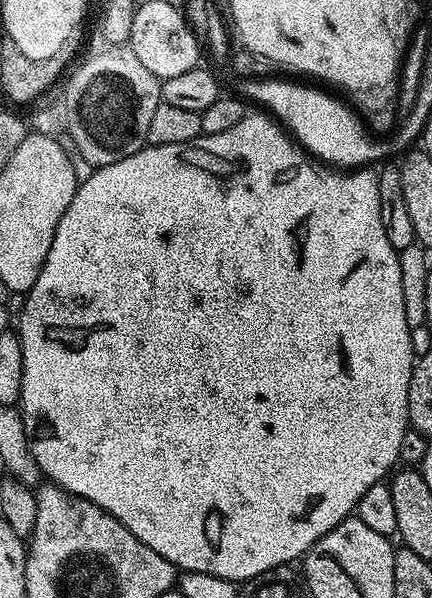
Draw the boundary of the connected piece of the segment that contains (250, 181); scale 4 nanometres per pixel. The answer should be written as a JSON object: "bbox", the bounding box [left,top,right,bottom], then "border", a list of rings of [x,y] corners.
{"bbox":[16,114,416,582],"border":[[[248,114],[240,122],[236,122],[232,130],[224,130],[224,134],[203,134],[192,142],[172,146],[152,144],[128,158],[120,158],[120,162],[95,168],[92,178],[79,183],[68,210],[64,210],[64,218],[60,218],[60,226],[56,226],[56,238],[52,238],[52,250],[48,250],[40,278],[36,278],[29,292],[25,293],[23,300],[26,301],[22,304],[22,313],[19,314],[16,325],[18,341],[24,354],[20,411],[24,430],[30,439],[32,458],[36,458],[43,477],[65,492],[84,498],[100,506],[100,510],[112,514],[112,518],[116,518],[129,532],[136,534],[136,538],[140,538],[144,546],[152,546],[152,550],[156,550],[160,558],[168,558],[175,569],[212,574],[216,578],[235,582],[254,580],[265,572],[273,573],[282,564],[293,565],[301,561],[310,547],[324,538],[324,534],[328,534],[328,530],[332,530],[357,509],[360,498],[364,498],[364,494],[368,494],[372,486],[383,483],[391,475],[392,469],[400,460],[400,441],[408,430],[408,386],[416,363],[410,337],[411,328],[404,314],[404,286],[400,286],[399,252],[394,249],[392,242],[388,242],[388,234],[384,234],[384,222],[380,222],[378,172],[366,166],[357,170],[335,170],[330,166],[319,166],[291,139],[287,129],[277,119],[266,116]]]}

